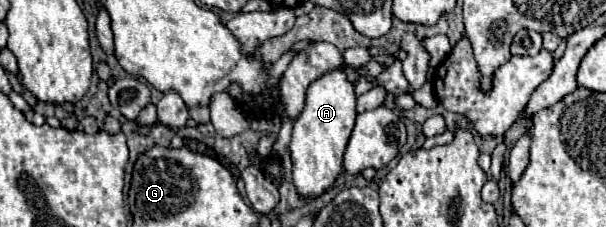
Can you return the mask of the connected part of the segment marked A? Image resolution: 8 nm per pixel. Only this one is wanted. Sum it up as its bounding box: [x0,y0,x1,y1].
[291,68,355,196]

